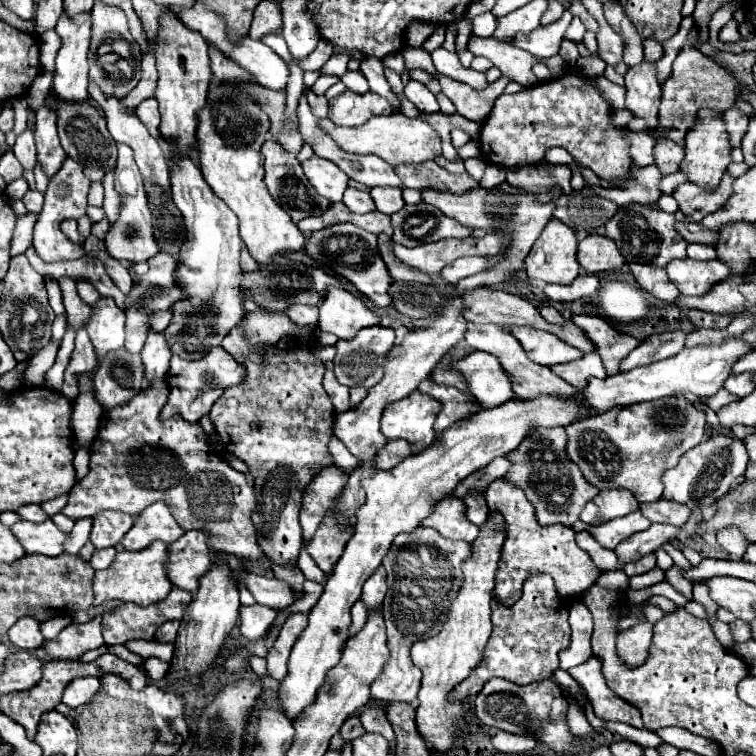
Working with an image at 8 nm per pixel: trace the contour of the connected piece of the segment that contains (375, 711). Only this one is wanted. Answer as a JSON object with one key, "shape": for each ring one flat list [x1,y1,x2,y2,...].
{"shape":[[370,707,360,713,360,721,368,733,378,733,388,741,394,741,394,733,390,725,384,725,384,709,382,707]]}

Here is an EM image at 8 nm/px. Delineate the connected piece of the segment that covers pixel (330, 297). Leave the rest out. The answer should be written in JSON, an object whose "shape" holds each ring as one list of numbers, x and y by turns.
{"shape":[[328,287,326,301,320,305,320,331,334,333,340,339,350,339,362,327,378,323,380,319,358,297,340,287]]}

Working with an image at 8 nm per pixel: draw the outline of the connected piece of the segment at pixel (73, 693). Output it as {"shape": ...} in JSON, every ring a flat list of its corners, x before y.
{"shape":[[84,677,84,679,74,679,66,689,64,689,64,697,62,703,76,709,84,703,88,703,100,689,100,679,96,677]]}

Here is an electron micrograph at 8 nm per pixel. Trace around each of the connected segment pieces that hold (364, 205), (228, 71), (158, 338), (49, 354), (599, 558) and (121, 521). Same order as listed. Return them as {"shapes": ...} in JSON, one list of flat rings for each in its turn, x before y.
{"shapes":[[[348,187,344,191,344,205,354,213,368,213,368,211,376,209,368,191,358,191,352,187]],[[208,45,210,49,210,63,212,63,212,71,214,77,218,79,240,79,240,81,254,81,254,77,246,75,244,71,240,71,240,67,236,67,234,63,228,63,228,59,224,59,220,55,220,51,214,51,212,45]],[[162,333,148,335,140,357,144,363,144,379,148,385,152,385,156,379,164,379,172,353]],[[48,343,42,351,38,351,38,353,28,361,22,383,28,385,28,387,44,385,44,373,52,367,54,357,56,357,56,351,58,351,58,345,54,345,54,343]],[[586,531,576,533,576,543,578,543,580,549,584,549,584,551,590,555,592,563,594,563,600,571,612,571,612,569,618,567,618,557,612,555,610,549,602,547,590,533,586,533]],[[102,511,94,517,94,527,90,533,90,541,94,549,106,549,120,543,120,539,132,527,134,517,122,511]]]}

